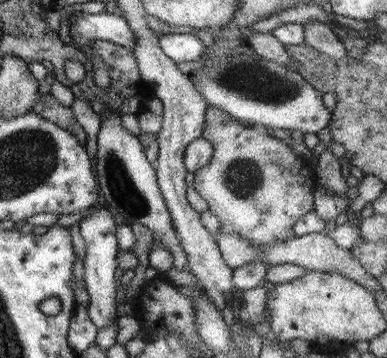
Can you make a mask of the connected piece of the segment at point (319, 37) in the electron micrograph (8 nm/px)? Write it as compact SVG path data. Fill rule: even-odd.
M316 19L308 21L305 25L304 43L335 59L340 59L347 55L347 50L340 39L338 39L338 36L326 23L322 23Z

